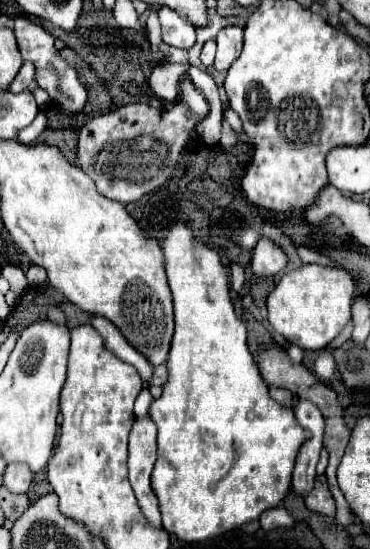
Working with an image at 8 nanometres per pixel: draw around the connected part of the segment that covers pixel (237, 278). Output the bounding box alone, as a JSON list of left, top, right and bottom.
[230,264,244,292]

